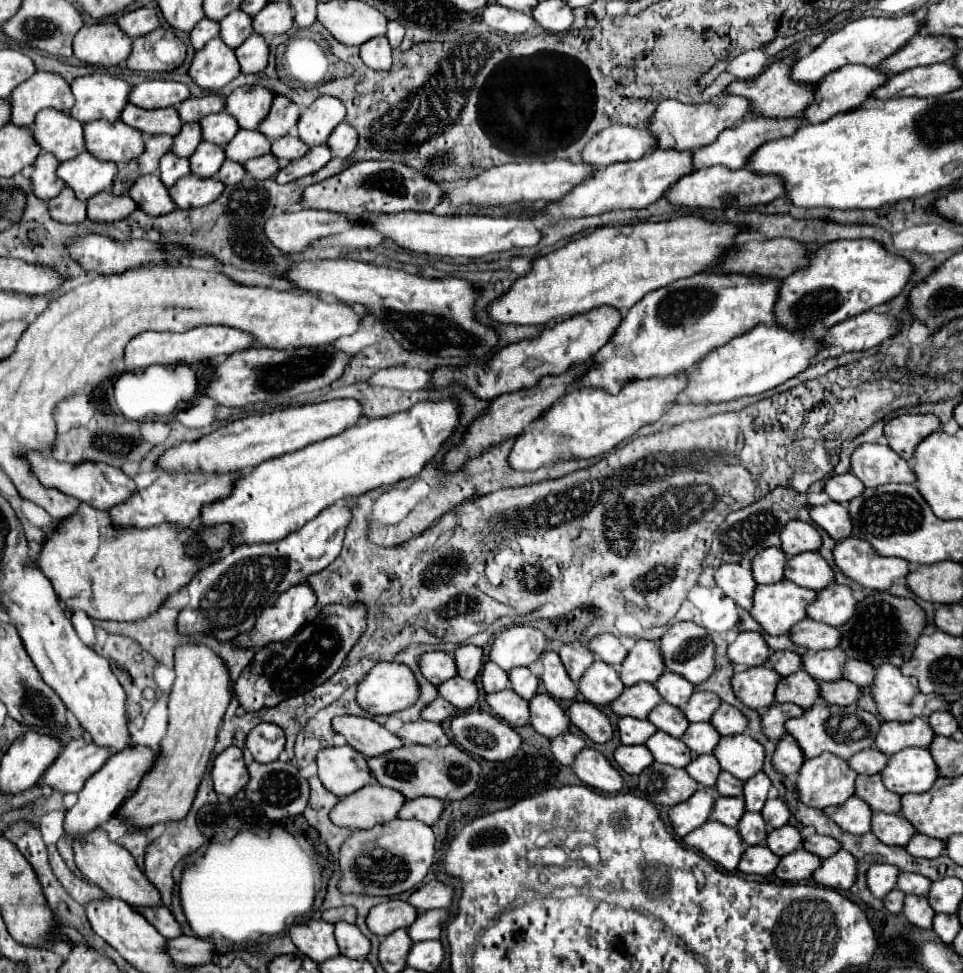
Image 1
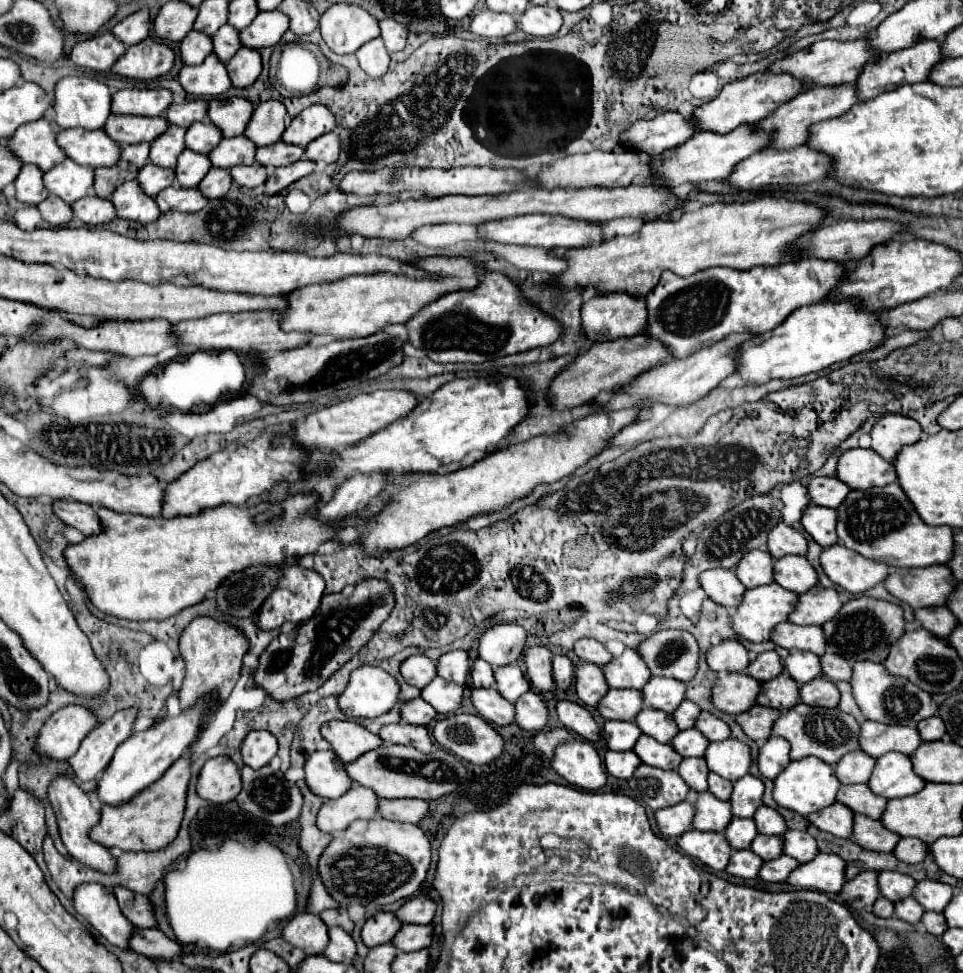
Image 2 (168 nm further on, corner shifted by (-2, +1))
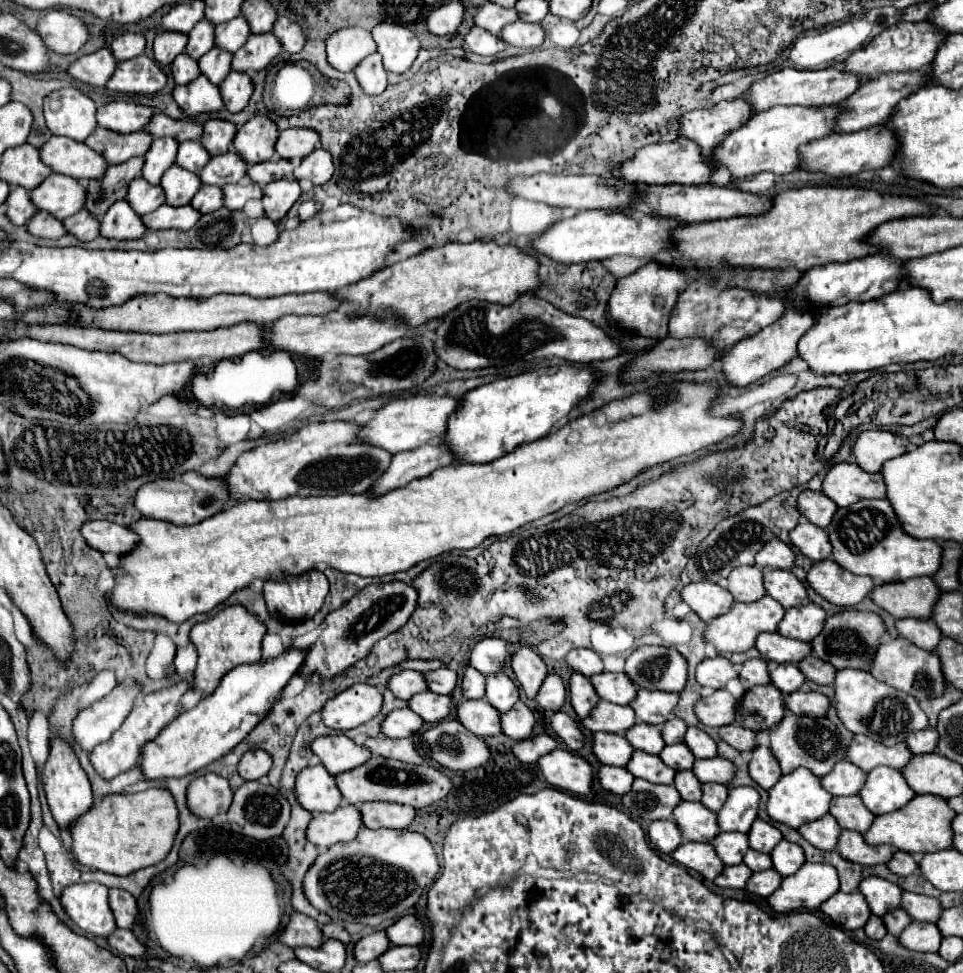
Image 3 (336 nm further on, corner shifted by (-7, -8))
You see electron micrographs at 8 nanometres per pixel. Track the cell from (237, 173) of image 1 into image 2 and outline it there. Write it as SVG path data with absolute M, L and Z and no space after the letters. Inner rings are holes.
M210 169L198 185L200 193L204 193L204 197L208 199L224 197L230 191L230 187L232 187L232 177L226 169Z

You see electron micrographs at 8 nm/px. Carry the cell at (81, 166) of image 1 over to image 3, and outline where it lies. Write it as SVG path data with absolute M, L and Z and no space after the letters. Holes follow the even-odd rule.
M51 174L41 186L31 190L31 200L39 210L65 220L85 206L85 186L71 176Z

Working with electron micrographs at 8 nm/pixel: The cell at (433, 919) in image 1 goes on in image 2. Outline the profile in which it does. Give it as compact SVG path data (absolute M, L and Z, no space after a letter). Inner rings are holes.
M402 925L396 937L392 939L392 945L404 953L412 953L430 947L430 941L432 925Z

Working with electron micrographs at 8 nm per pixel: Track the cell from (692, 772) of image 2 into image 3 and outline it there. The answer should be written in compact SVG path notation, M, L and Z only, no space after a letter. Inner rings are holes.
M681 770L675 776L675 788L679 790L683 800L701 800L701 782L697 780L695 774L691 774L691 770Z

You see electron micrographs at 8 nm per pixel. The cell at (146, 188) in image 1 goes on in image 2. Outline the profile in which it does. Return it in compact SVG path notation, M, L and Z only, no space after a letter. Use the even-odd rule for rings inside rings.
M126 181L124 185L120 185L116 193L112 193L110 201L120 219L130 219L146 225L160 217L156 201L144 195L136 181Z

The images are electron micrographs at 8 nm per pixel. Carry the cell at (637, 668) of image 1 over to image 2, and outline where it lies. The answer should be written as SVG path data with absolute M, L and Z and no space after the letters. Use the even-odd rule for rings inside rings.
M626 649L618 659L606 663L602 673L610 689L642 689L650 679L646 663L634 649Z

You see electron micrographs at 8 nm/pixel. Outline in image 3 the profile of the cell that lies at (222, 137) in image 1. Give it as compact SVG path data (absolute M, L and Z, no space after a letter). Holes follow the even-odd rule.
M189 140L179 146L179 154L177 154L175 164L185 166L185 170L199 174L203 170L203 166L209 162L209 158L211 158L209 152L205 150L205 146L201 146L199 140Z

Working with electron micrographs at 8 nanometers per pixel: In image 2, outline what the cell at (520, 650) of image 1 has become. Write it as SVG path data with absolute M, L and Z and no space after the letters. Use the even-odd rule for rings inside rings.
M504 623L490 627L478 639L478 655L492 667L502 667L516 663L522 655L526 643L526 629L514 623Z

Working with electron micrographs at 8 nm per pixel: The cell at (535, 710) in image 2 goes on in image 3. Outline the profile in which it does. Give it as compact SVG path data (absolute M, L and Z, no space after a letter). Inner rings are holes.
M517 702L513 710L501 716L501 726L503 726L503 732L513 740L527 740L533 734L535 716L531 708L527 708L523 702Z

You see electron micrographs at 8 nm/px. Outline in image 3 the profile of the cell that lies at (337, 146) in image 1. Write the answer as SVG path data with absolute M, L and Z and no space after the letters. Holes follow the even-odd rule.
M317 148L301 160L293 176L299 180L301 190L306 193L316 185L329 182L333 172L335 172L335 164L333 164L331 152L325 148Z

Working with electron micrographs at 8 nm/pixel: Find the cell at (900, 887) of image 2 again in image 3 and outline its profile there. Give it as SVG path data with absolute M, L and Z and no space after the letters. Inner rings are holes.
M869 876L861 882L859 890L865 894L871 912L877 916L883 916L889 910L895 910L901 906L901 894L903 894L901 886L885 880L885 878Z

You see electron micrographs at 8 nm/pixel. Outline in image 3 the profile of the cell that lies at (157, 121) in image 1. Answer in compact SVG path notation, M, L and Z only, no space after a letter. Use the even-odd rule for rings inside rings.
M97 128L85 144L103 154L111 164L121 164L133 156L145 156L149 146L153 142L153 136L147 130L131 132L131 134L119 134L107 128Z

